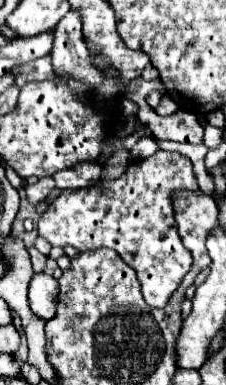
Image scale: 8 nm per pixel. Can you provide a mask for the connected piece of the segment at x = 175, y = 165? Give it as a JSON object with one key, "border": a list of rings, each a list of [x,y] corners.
{"border":[[[158,150],[150,158],[132,160],[118,180],[100,180],[82,190],[64,190],[42,214],[38,234],[60,248],[74,246],[80,252],[98,248],[116,250],[136,270],[146,304],[164,308],[192,268],[192,254],[180,240],[170,204],[170,192],[178,188],[198,188],[192,162],[178,152]]]}

